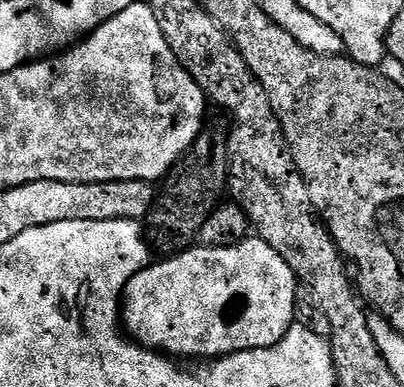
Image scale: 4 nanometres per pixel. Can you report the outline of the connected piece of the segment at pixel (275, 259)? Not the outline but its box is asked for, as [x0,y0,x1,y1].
[124,239,298,359]

